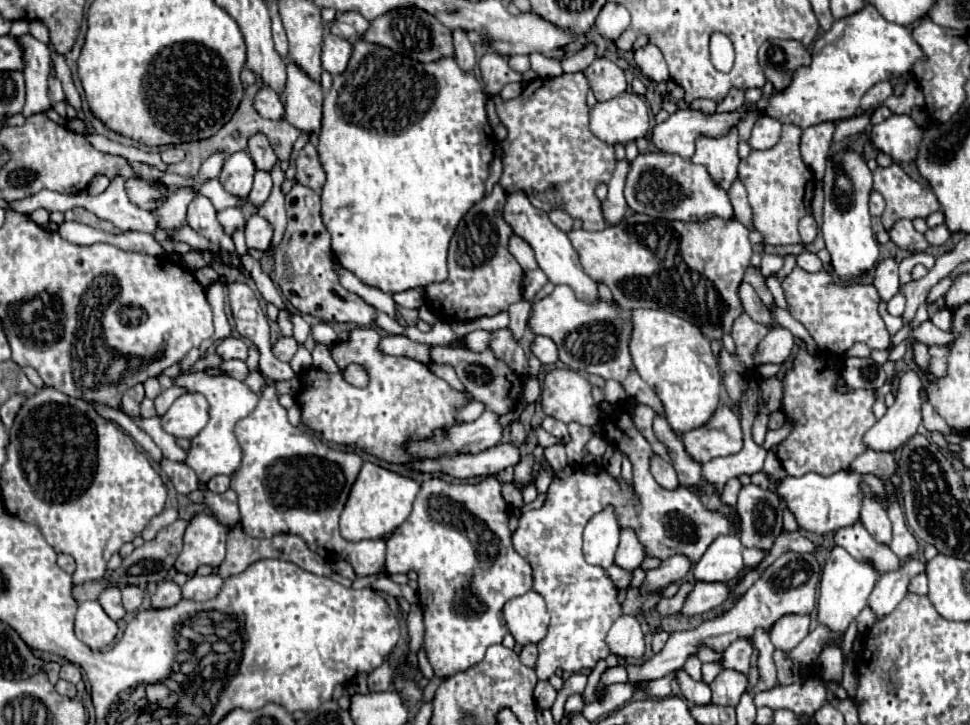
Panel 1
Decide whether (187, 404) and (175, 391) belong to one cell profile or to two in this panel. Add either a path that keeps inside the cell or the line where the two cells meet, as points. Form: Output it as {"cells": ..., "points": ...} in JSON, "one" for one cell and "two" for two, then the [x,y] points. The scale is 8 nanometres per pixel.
{"cells":"two","points":[[160,416],[163,416],[165,413],[167,413],[169,407],[171,407],[171,405],[179,397],[181,397],[181,395],[184,395],[187,392]]}

